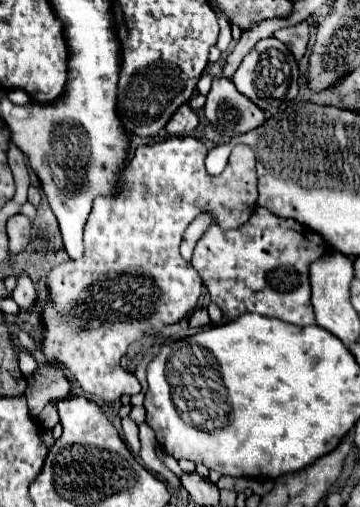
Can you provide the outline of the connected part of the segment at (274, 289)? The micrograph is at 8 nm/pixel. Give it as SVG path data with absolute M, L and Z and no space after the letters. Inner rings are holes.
M255 208L247 224L243 224L237 230L221 230L213 222L205 232L205 236L197 242L191 264L203 278L203 284L207 286L211 300L221 308L227 320L235 320L245 312L257 312L261 316L279 318L295 326L313 326L315 316L313 316L313 306L309 302L311 298L309 266L315 260L319 260L319 256L323 254L325 254L325 242L317 232L295 220L279 218L271 214L267 208Z

